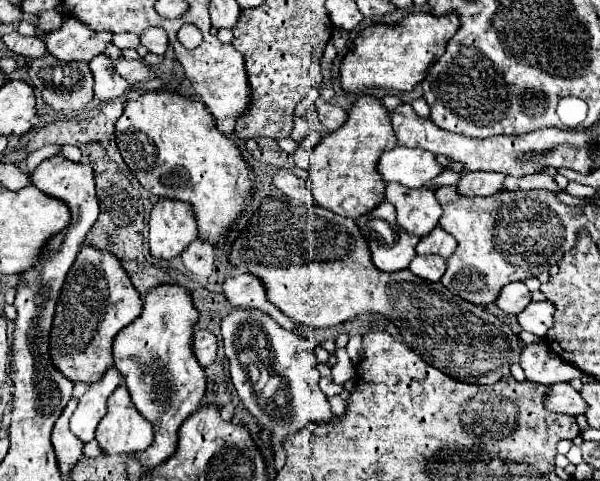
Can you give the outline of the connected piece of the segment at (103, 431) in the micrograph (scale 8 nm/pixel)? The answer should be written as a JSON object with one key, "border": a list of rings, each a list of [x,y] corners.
{"border":[[[119,386],[107,402],[107,414],[97,426],[95,440],[105,454],[135,454],[153,444],[151,422],[137,412],[125,386]]]}

